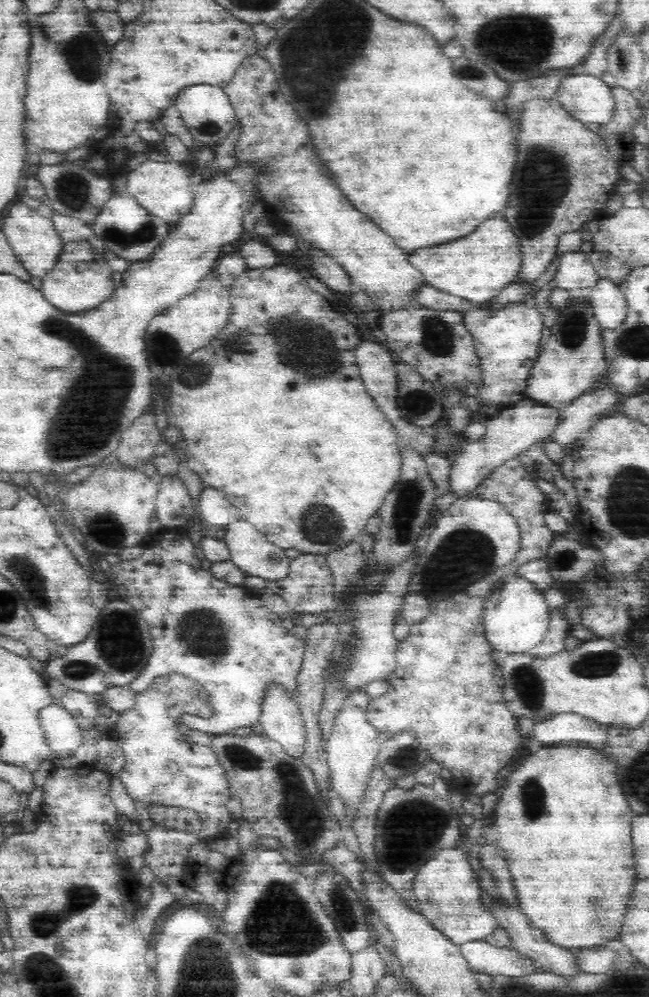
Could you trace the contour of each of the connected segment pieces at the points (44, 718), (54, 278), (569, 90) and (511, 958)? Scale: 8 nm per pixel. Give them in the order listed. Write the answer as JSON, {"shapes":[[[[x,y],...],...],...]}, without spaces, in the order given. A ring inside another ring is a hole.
{"shapes":[[[[53,700],[39,710],[39,719],[45,730],[49,747],[61,757],[70,756],[80,746],[82,731],[69,710],[60,700]]],[[[88,241],[66,243],[58,267],[41,279],[43,285],[40,289],[44,296],[54,306],[58,306],[62,310],[70,310],[70,312],[94,311],[102,306],[106,300],[112,298],[114,291],[117,290],[114,281],[114,268],[110,267],[106,259],[96,254]],[[79,261],[89,262],[90,268],[86,268],[85,271],[78,271],[75,264],[78,264]]],[[[578,73],[562,80],[557,99],[563,107],[586,124],[610,124],[616,108],[615,96],[608,84],[594,74]]],[[[470,940],[459,945],[461,947],[464,958],[471,964],[471,968],[483,977],[509,976],[523,978],[526,974],[530,974],[534,970],[532,961],[520,957],[510,947],[493,946],[486,940]]]]}

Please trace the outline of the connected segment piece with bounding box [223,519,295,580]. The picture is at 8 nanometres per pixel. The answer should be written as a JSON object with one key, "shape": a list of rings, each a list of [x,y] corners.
{"shape":[[[235,520],[225,527],[224,541],[227,542],[231,560],[247,575],[261,576],[268,580],[278,580],[288,576],[294,552],[280,548],[270,542],[257,528],[247,520]]]}

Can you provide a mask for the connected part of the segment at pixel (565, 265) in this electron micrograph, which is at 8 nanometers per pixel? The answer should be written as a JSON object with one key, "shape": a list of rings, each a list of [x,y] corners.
{"shape":[[[587,251],[565,252],[555,273],[555,282],[565,294],[594,286],[599,274]]]}

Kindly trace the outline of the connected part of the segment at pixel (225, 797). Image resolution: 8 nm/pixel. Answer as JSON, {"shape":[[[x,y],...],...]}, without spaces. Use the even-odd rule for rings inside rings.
{"shape":[[[176,671],[164,675],[154,675],[143,690],[134,691],[134,698],[134,706],[119,711],[120,717],[115,727],[116,742],[122,748],[125,757],[125,763],[116,775],[136,805],[138,818],[143,826],[142,832],[150,838],[154,845],[153,853],[144,857],[145,863],[153,870],[157,878],[161,878],[163,881],[164,874],[170,873],[170,875],[177,874],[185,882],[194,867],[194,863],[186,855],[187,851],[200,842],[224,834],[230,821],[227,802],[232,797],[224,765],[211,746],[188,741],[187,737],[178,729],[179,721],[187,714],[197,718],[210,718],[212,715],[211,699],[208,698],[204,688],[194,679]],[[154,804],[159,805],[160,808],[168,805],[196,811],[202,820],[200,830],[196,830],[196,832],[178,830],[178,828],[170,828],[170,826],[156,822],[156,818],[152,816]]]}

